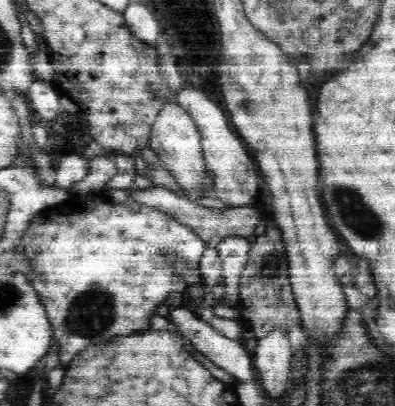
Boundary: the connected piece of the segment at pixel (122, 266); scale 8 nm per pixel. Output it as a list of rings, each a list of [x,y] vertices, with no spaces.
[[[127,200],[122,204],[112,204],[104,203],[103,204],[103,218],[99,220],[97,218],[97,222],[91,222],[91,216],[89,216],[89,220],[85,220],[83,222],[83,228],[79,228],[79,218],[69,218],[69,216],[57,216],[57,218],[53,218],[53,220],[47,220],[47,222],[43,222],[43,224],[35,224],[33,222],[33,226],[30,226],[29,232],[33,232],[35,234],[35,238],[33,238],[33,242],[35,242],[35,258],[31,262],[33,262],[32,268],[34,271],[41,272],[39,270],[39,266],[43,264],[45,266],[45,270],[43,270],[43,274],[51,274],[51,276],[36,276],[34,280],[39,280],[39,282],[33,282],[37,292],[38,286],[41,288],[45,288],[45,300],[42,301],[43,307],[46,309],[48,313],[48,319],[50,320],[50,325],[52,326],[52,338],[54,338],[54,344],[59,348],[59,364],[66,369],[68,366],[68,362],[72,360],[72,357],[79,353],[79,348],[87,348],[87,344],[91,344],[91,340],[111,340],[111,336],[119,336],[119,332],[131,332],[131,334],[135,334],[135,332],[147,332],[147,330],[151,330],[151,318],[153,318],[153,314],[155,314],[155,310],[157,310],[157,306],[159,306],[171,292],[183,292],[184,282],[179,280],[180,276],[167,276],[169,274],[169,270],[165,272],[165,270],[159,270],[159,260],[155,260],[157,256],[155,256],[155,250],[157,248],[157,244],[161,244],[165,246],[165,244],[170,245],[171,248],[177,248],[183,256],[187,256],[187,260],[193,260],[195,263],[201,260],[201,256],[203,256],[203,250],[205,250],[206,244],[203,243],[203,240],[199,239],[199,236],[195,234],[193,230],[190,230],[187,226],[180,224],[168,214],[159,211],[159,209],[147,206],[142,204],[141,202],[136,202],[135,200]]]

